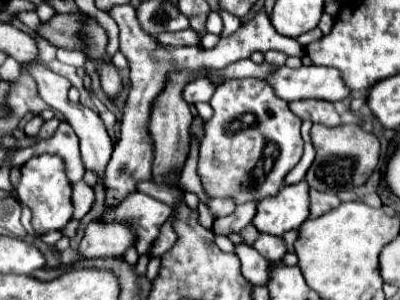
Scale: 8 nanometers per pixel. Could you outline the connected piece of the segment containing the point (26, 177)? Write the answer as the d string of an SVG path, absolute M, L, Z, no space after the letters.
M41 154L33 156L21 166L21 180L17 184L17 194L23 204L27 204L33 212L33 228L39 236L51 230L63 230L65 224L73 216L73 204L71 204L71 182L65 176L65 166L59 156L53 154Z

